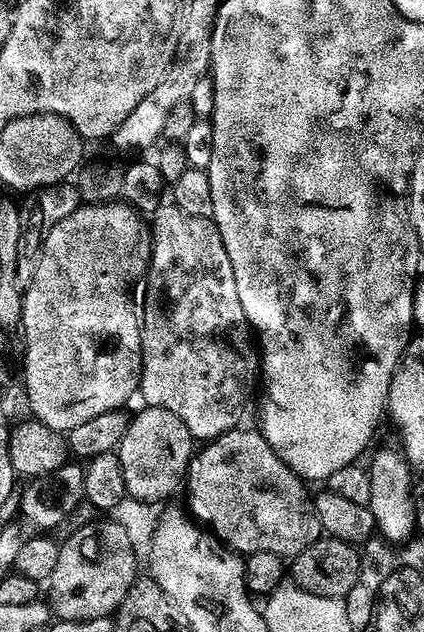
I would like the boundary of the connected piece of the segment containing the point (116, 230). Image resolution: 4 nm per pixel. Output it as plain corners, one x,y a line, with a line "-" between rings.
120,200
81,204
47,230
36,275
23,291
24,390
35,421
67,432
101,412
121,409
124,401
137,393
142,368
142,318
137,307
132,307
132,285
147,275
152,236
145,219

